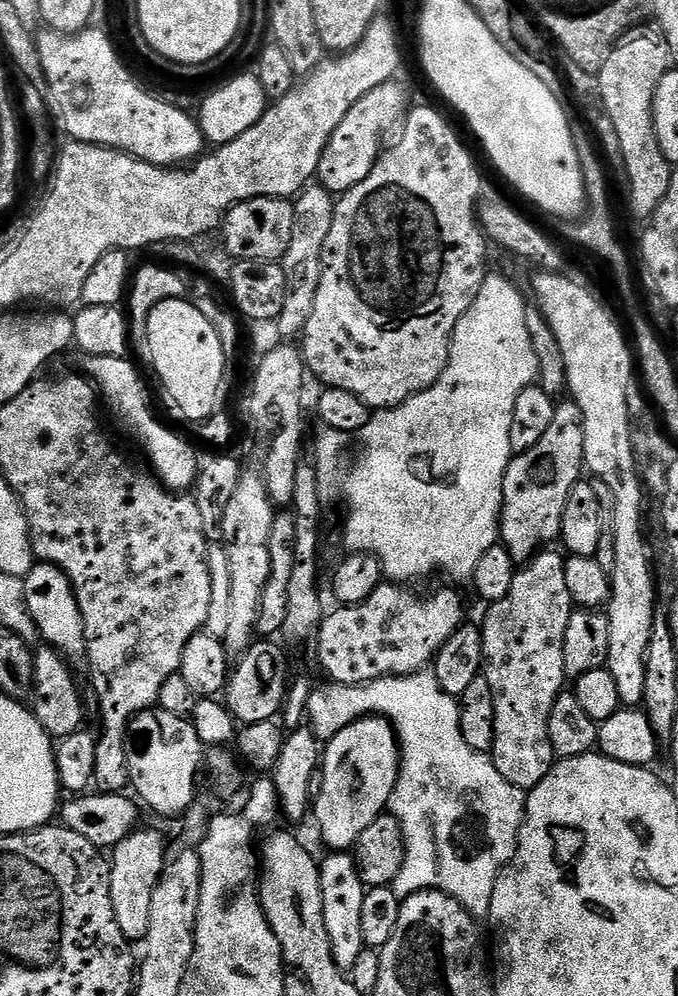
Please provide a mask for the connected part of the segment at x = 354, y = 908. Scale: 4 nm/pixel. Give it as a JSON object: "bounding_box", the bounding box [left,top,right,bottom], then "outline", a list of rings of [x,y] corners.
{"bounding_box":[319,850,366,974],"outline":[[[336,850],[325,860],[319,861],[322,882],[322,914],[326,918],[326,934],[330,934],[330,946],[334,962],[345,974],[351,973],[358,954],[362,954],[365,942],[362,938],[362,902],[366,891],[356,870],[356,861],[347,851]]]}

